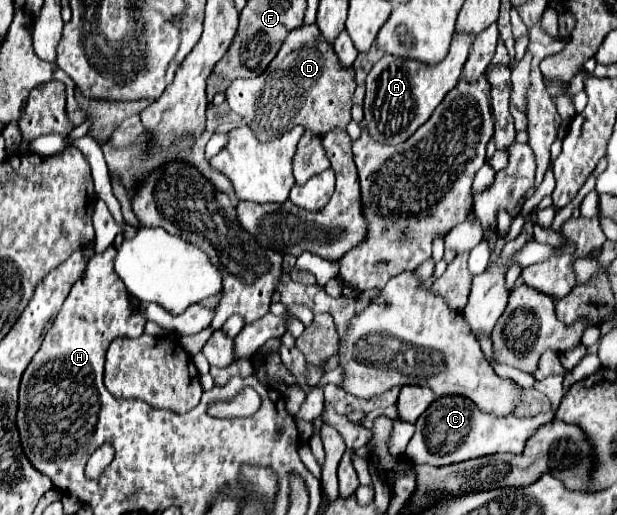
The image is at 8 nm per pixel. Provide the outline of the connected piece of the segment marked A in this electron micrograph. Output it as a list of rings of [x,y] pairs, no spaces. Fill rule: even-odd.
[[[456,33],[450,45],[450,53],[438,65],[424,65],[418,61],[384,55],[366,77],[366,97],[364,97],[364,121],[362,127],[374,137],[376,143],[402,143],[406,141],[444,99],[448,91],[458,85],[462,65],[466,63],[470,45],[474,37],[466,33]]]

